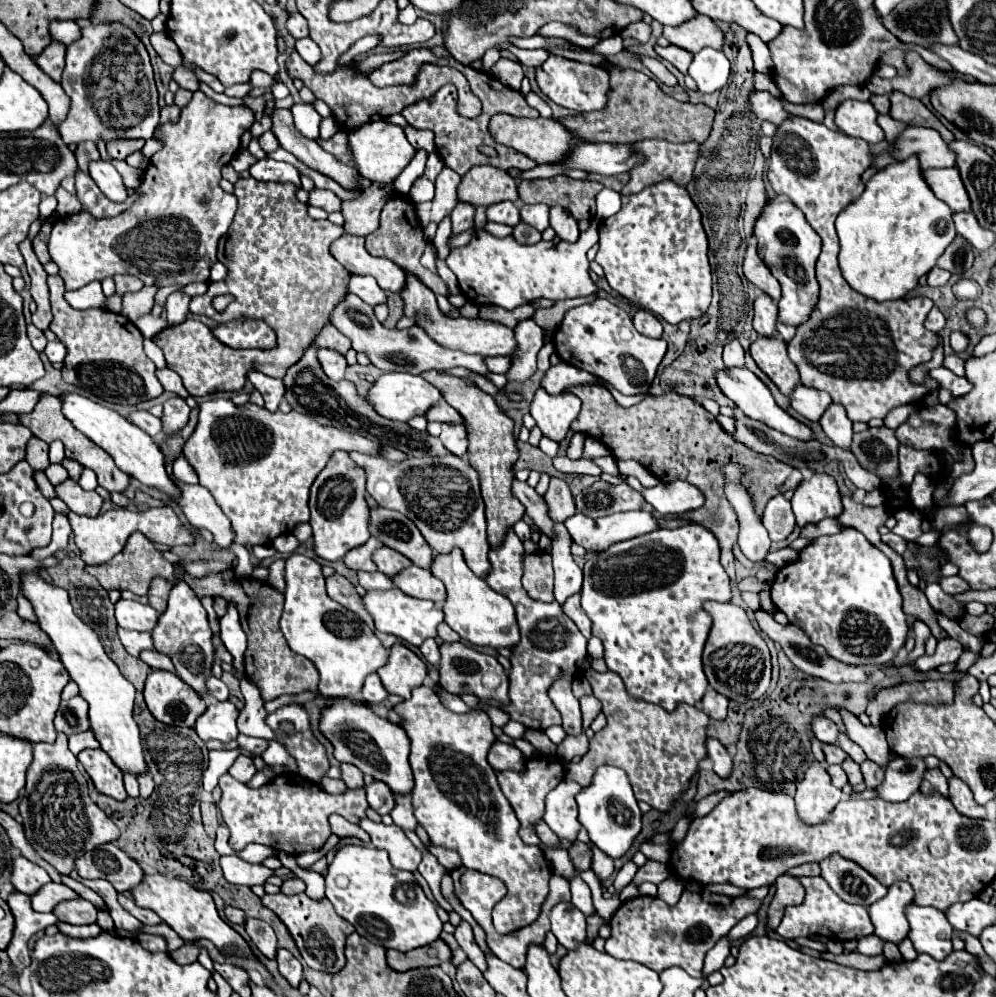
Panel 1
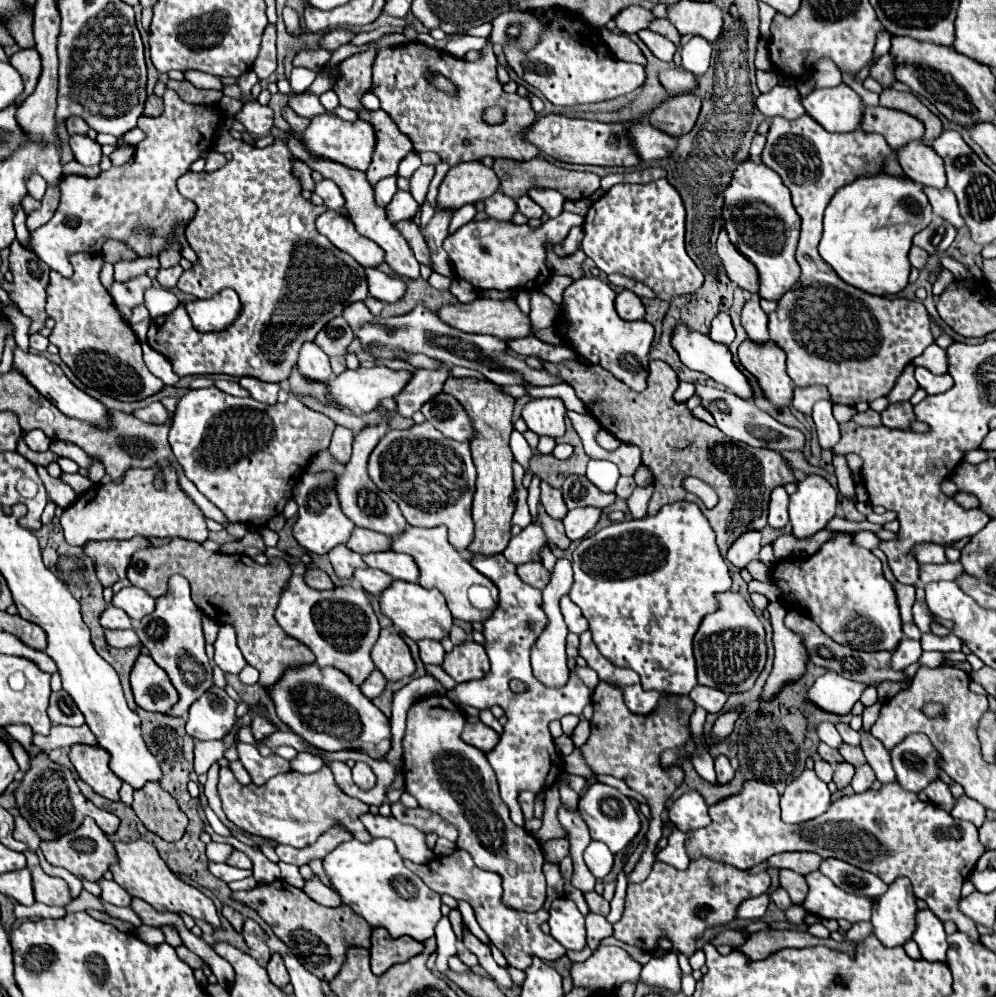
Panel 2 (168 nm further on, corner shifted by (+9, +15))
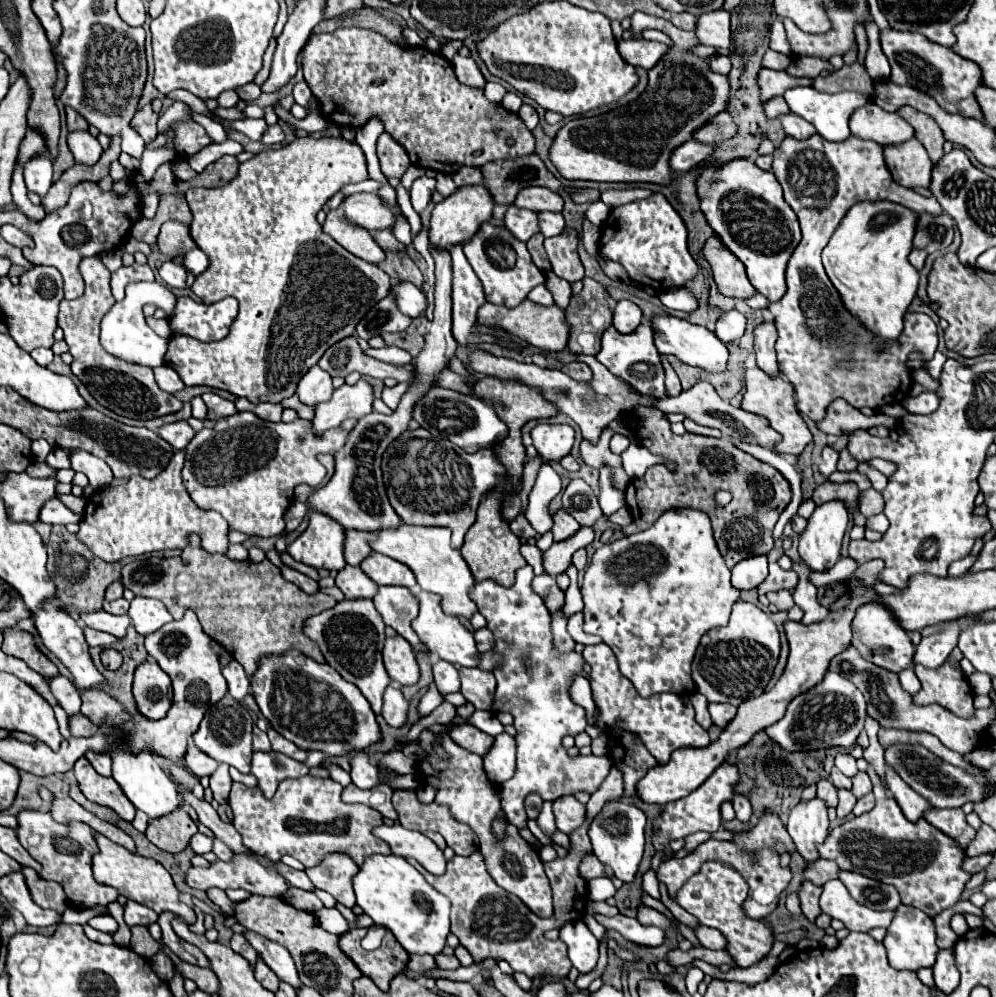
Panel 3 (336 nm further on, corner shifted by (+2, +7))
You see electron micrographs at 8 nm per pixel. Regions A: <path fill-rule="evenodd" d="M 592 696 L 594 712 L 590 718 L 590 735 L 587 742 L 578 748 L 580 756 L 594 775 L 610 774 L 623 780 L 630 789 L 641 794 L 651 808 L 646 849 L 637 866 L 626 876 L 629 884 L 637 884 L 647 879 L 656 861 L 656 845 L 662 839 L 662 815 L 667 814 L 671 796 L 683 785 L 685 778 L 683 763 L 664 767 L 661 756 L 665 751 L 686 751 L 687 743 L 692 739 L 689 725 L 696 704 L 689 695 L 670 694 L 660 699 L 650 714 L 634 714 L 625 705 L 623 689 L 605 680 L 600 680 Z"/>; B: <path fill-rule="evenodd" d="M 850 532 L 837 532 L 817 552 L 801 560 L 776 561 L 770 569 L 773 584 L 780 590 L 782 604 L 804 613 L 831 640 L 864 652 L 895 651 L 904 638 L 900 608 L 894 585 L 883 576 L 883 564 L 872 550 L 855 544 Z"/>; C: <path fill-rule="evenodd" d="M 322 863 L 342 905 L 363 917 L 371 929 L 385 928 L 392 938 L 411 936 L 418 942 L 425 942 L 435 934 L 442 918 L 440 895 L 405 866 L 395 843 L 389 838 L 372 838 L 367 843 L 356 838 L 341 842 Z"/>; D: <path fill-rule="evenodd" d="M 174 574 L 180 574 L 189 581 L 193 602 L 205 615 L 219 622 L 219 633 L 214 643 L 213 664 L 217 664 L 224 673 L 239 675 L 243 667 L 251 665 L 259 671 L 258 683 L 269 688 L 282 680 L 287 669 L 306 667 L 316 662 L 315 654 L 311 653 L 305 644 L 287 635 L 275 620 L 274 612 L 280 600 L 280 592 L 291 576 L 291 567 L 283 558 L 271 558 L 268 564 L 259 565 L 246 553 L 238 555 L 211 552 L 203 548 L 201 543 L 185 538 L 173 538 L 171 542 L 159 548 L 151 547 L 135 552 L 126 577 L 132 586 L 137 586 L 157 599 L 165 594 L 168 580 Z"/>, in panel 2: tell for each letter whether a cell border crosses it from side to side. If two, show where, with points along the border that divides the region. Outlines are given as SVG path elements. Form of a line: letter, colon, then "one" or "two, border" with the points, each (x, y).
A: one
B: one
C: one
D: two, border (219, 622), (227, 620), (233, 626), (236, 643), (247, 664)

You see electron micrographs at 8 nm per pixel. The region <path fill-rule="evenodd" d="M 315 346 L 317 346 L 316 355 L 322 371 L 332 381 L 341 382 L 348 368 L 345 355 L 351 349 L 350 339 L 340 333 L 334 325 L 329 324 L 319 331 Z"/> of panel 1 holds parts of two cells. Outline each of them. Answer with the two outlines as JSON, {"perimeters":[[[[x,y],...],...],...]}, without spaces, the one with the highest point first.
{"perimeters":[[[[329,324],[319,331],[315,346],[317,348],[333,349],[345,356],[348,354],[348,350],[351,349],[351,341],[346,335],[340,333],[334,325]]],[[[317,348],[316,355],[322,371],[328,378],[337,382],[341,382],[345,378],[345,371],[348,366],[344,355],[337,353],[333,349],[325,348]]]]}

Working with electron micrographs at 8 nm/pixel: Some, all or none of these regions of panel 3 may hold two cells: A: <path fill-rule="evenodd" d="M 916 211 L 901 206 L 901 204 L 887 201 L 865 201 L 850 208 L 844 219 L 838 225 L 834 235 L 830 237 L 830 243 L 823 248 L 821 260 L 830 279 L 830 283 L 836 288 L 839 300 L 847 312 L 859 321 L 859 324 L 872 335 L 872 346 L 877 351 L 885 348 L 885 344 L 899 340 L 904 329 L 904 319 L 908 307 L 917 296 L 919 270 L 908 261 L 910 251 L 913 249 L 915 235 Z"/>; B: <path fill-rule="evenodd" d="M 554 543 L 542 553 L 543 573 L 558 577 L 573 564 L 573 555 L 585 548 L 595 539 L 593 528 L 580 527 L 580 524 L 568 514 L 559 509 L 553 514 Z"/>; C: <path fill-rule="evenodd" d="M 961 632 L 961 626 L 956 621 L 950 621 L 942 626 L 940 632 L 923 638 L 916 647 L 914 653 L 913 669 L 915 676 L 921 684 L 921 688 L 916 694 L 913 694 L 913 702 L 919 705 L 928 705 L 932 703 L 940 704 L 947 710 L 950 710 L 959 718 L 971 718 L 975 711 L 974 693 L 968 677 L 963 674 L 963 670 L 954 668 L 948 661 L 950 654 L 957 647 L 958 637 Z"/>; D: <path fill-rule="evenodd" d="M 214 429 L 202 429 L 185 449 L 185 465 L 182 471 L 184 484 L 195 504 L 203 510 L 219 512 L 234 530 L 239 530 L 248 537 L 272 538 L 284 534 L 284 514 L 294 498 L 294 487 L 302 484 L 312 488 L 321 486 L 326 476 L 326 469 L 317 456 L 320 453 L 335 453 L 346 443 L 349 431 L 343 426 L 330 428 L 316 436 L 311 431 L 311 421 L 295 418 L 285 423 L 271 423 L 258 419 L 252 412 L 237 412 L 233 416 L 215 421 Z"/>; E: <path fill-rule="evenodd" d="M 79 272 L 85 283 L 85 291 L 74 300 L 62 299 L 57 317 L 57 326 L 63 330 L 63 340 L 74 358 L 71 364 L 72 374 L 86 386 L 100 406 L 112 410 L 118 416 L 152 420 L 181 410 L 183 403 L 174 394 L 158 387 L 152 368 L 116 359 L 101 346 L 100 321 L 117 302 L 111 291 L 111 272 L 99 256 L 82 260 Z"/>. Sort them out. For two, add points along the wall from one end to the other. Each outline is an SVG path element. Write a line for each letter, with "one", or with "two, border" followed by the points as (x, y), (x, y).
A: one
B: two, border (581, 527), (570, 537), (554, 542)
C: two, border (947, 660), (932, 668), (919, 663), (913, 665)
D: one
E: one

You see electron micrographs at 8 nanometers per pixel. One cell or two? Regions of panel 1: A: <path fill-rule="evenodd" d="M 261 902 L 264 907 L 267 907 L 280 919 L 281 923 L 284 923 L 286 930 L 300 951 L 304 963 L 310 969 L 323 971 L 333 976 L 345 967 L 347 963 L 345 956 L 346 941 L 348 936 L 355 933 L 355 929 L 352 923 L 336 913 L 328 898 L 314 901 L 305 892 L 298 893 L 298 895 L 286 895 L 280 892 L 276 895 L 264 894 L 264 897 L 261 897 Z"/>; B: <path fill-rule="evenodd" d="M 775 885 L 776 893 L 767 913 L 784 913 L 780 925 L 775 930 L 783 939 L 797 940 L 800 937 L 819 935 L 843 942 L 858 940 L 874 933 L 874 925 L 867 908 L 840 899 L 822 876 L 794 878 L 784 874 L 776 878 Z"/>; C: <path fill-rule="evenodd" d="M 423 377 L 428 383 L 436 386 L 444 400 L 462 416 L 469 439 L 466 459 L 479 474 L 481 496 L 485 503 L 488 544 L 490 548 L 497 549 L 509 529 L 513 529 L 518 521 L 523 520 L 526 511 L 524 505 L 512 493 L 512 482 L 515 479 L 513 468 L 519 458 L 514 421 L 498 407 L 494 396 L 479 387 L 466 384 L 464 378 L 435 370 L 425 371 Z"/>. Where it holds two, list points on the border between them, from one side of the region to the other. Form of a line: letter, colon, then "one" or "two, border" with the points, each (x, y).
A: one
B: two, border (799, 878), (798, 880), (804, 888), (803, 901), (799, 904), (788, 906), (784, 912)
C: one

